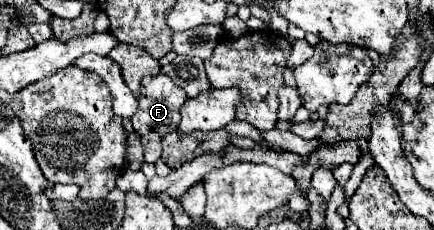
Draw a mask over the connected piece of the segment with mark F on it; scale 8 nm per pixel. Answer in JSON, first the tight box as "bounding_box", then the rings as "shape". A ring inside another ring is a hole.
{"bounding_box":[132,75,188,137],"shape":[[[164,75],[144,79],[140,91],[142,97],[138,101],[138,111],[132,117],[134,131],[140,137],[148,133],[158,133],[164,137],[176,129],[180,123],[180,107],[188,95]]]}

